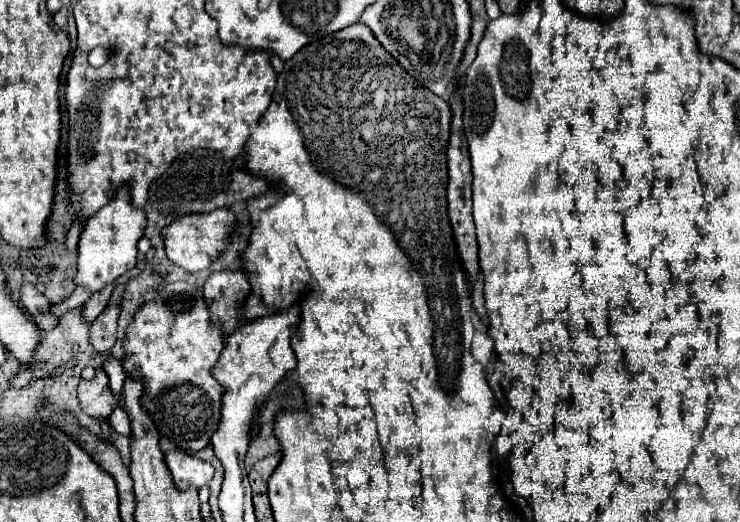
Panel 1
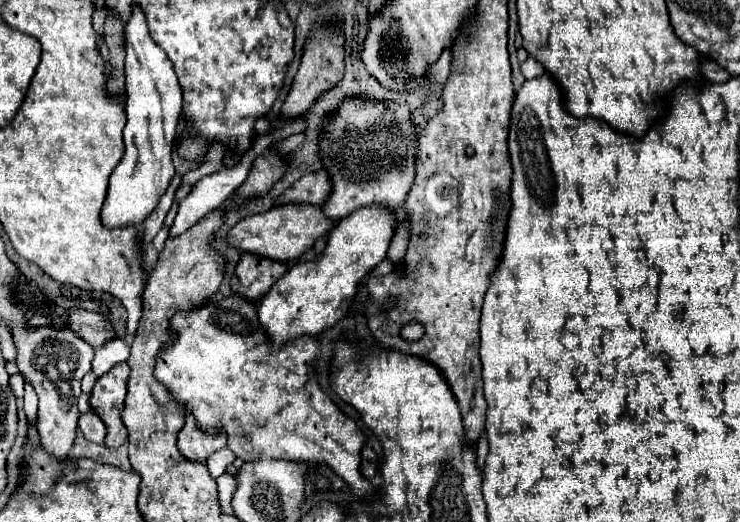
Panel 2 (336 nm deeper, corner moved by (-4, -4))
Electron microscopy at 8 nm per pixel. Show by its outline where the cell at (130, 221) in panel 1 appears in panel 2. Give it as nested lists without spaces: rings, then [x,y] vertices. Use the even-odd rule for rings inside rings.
[[[134,5],[128,23],[124,25],[124,37],[126,37],[126,115],[128,123],[124,127],[124,157],[114,169],[110,177],[108,195],[102,207],[102,223],[110,229],[120,225],[142,225],[144,219],[152,213],[152,209],[158,205],[160,197],[164,195],[170,179],[176,175],[174,163],[172,163],[172,141],[178,125],[178,115],[182,111],[182,89],[178,85],[176,73],[172,69],[170,59],[162,49],[154,43],[154,39],[148,33],[146,17],[138,5]]]

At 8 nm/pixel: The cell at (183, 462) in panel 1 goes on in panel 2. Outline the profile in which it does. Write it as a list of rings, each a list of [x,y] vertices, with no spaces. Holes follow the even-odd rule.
[[[186,413],[186,425],[178,433],[178,449],[190,461],[206,461],[214,451],[226,447],[226,433],[206,433],[198,427],[192,413]]]

